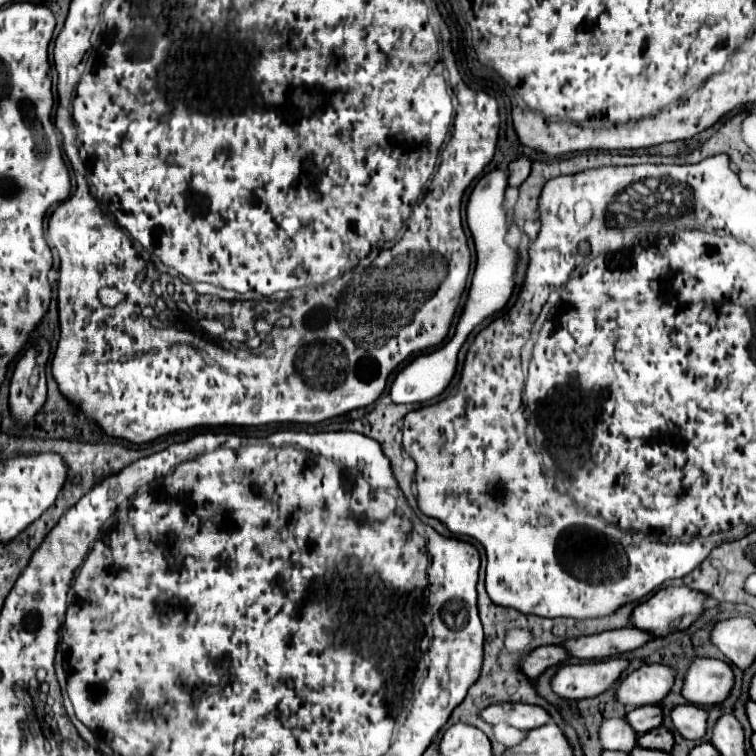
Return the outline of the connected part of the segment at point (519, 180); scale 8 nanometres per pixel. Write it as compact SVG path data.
M520 157L520 159L512 161L510 167L508 167L508 185L510 187L520 187L526 181L528 173L530 173L530 159Z

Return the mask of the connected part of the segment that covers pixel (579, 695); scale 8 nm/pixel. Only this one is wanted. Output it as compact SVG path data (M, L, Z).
M628 659L568 663L558 669L552 679L552 689L564 699L586 699L608 691L628 667Z

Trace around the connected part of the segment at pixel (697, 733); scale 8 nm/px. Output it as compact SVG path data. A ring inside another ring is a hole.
M678 705L672 711L672 721L678 729L678 733L686 739L702 739L706 735L706 721L708 711L698 705Z

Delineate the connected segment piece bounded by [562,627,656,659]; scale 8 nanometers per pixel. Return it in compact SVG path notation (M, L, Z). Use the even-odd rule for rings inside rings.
M626 627L616 631L604 631L590 637L580 637L574 641L566 641L562 645L570 651L572 657L578 659L608 659L620 653L634 651L652 639L656 637L650 637L650 633L642 633L634 627Z

